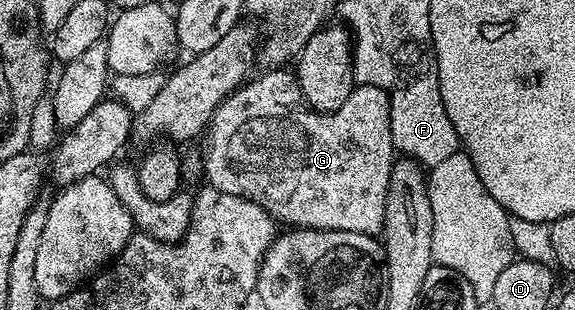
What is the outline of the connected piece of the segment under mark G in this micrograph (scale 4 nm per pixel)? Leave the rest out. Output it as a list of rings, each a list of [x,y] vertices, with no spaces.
[[[268,69],[265,75],[257,74],[249,78],[244,86],[229,95],[224,103],[212,114],[212,122],[208,124],[206,140],[208,152],[202,155],[202,175],[207,186],[218,189],[222,193],[234,193],[234,197],[246,197],[246,201],[254,201],[254,205],[262,205],[266,213],[270,213],[277,224],[287,225],[292,229],[309,227],[315,231],[349,231],[363,235],[379,236],[384,230],[384,214],[386,213],[386,193],[390,185],[390,173],[394,162],[394,150],[391,143],[391,101],[388,94],[374,85],[357,85],[353,87],[350,97],[337,111],[314,111],[304,100],[302,89],[298,85],[295,74],[288,69]]]

